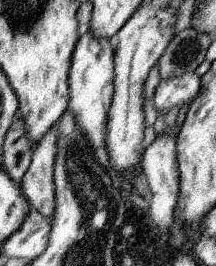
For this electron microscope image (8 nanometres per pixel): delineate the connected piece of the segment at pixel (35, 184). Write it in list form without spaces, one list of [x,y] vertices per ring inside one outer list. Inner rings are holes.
[[[57,124],[33,149],[32,164],[21,184],[22,193],[26,196],[30,206],[48,220],[53,218],[55,210],[53,167],[57,154],[56,129]]]

